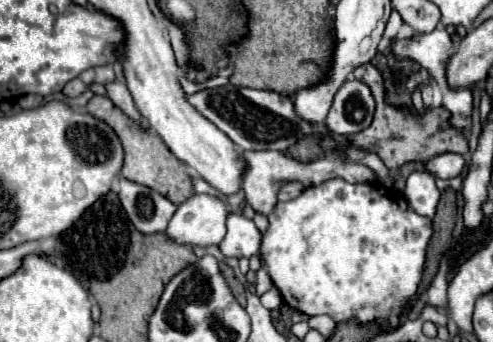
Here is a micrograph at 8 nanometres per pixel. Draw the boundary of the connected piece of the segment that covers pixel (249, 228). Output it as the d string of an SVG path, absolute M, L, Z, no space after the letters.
M229 212L227 216L227 236L219 244L219 250L227 258L251 258L259 252L261 234L253 220L239 212Z

